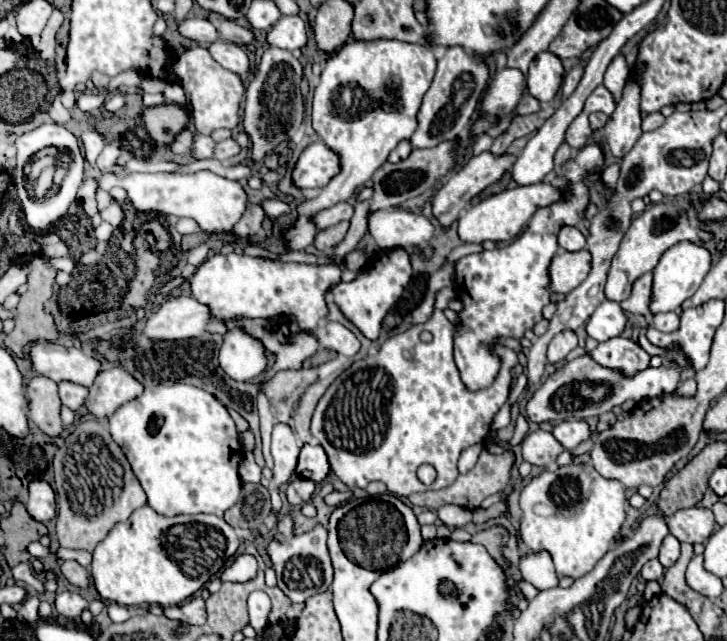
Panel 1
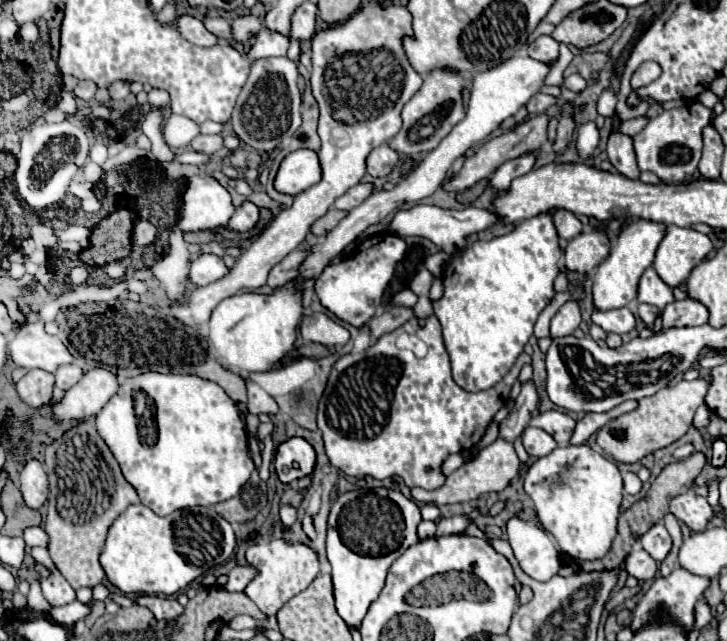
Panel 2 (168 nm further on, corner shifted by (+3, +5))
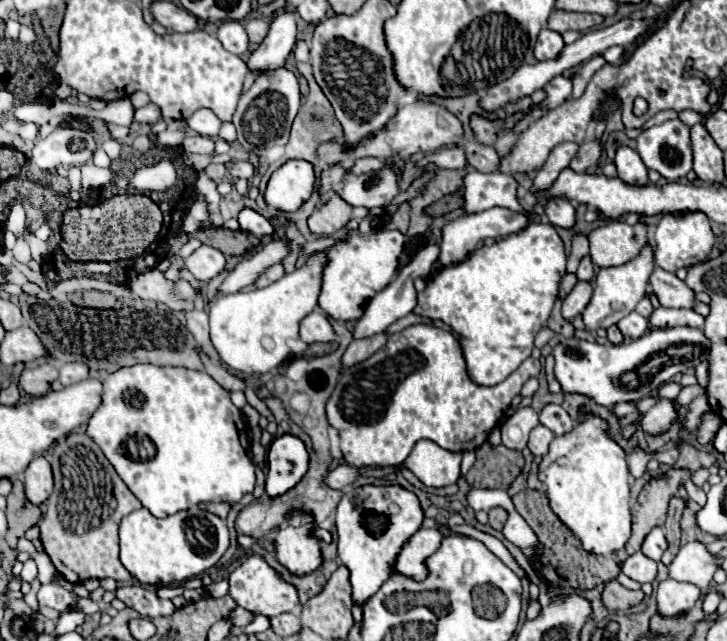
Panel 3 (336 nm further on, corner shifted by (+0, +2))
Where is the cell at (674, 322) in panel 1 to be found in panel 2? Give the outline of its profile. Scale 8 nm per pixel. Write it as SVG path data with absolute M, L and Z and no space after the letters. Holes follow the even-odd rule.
M639 304L639 318L647 324L647 328L651 328L653 326L653 322L657 320L657 316L661 314L661 308L653 308L653 306L649 306L649 304Z

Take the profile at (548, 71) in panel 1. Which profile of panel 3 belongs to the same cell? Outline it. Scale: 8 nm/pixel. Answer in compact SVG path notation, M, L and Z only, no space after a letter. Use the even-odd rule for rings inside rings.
M544 27L538 35L538 43L536 43L536 49L534 49L534 57L538 61L544 61L544 59L554 59L560 51L564 49L564 41L562 41L562 35Z

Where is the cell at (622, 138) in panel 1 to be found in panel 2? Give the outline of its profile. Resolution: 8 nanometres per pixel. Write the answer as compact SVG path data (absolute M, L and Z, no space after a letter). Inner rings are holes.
M613 128L607 140L607 156L611 160L611 164L629 180L637 180L639 178L639 168L635 162L635 152L633 152L633 138L623 134L621 130Z

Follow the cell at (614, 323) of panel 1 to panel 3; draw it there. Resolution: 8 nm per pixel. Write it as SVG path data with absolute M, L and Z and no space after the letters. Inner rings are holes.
M632 311L630 315L626 315L624 319L618 321L618 327L620 327L620 331L622 331L624 337L638 339L638 337L642 337L648 331L648 321L640 313Z

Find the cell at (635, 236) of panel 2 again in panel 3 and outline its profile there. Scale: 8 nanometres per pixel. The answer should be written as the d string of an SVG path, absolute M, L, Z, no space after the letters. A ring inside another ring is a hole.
M644 247L642 253L620 265L620 267L608 267L608 269L600 269L596 275L596 285L594 285L594 295L590 299L590 303L586 305L586 309L582 311L582 321L584 327L588 331L596 331L600 327L608 329L610 325L616 325L622 317L626 317L628 313L634 311L636 303L646 297L646 287L648 287L648 279L652 275L654 269L654 257L652 257L652 247Z

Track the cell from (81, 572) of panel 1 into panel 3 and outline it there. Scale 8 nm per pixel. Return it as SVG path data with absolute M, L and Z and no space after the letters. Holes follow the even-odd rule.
M74 431L58 443L50 457L54 491L46 501L46 515L40 525L40 541L54 567L70 583L112 577L118 583L132 583L132 575L120 563L118 525L122 517L142 507L132 491L104 459L100 447L84 433Z

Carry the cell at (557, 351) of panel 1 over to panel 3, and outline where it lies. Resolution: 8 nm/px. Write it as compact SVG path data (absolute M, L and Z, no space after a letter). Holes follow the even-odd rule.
M578 281L576 287L572 289L572 293L562 301L562 315L564 319L572 319L576 317L580 311L584 311L584 307L588 305L590 297L592 297L592 283L590 281Z

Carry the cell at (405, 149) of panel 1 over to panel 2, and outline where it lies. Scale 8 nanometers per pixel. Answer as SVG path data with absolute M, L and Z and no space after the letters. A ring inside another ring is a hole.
M383 144L369 154L367 172L375 178L385 178L391 174L397 162L399 162L399 154L393 148L389 148L389 144Z

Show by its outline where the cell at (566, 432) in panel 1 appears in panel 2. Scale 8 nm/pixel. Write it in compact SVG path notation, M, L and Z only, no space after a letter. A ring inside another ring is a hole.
M549 410L549 412L541 412L537 418L531 420L531 426L537 426L541 430L545 430L547 434L551 434L559 446L567 444L573 430L575 430L575 420L559 410Z

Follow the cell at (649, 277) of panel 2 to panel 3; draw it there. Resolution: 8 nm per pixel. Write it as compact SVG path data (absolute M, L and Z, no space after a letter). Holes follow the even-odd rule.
M654 267L650 277L652 291L658 295L662 307L676 307L676 309L694 309L696 293L674 273Z

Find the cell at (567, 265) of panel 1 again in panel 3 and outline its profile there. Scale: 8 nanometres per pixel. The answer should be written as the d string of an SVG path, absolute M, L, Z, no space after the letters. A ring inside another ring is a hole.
M610 221L598 229L594 229L590 239L590 257L598 267L624 265L636 255L640 255L642 247L648 245L648 225L636 223L628 225L626 221Z

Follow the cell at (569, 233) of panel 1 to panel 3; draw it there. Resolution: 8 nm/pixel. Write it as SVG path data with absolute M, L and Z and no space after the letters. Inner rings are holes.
M548 199L548 203L544 203L544 211L546 211L550 223L558 225L558 227L568 229L576 221L576 209L566 199Z

